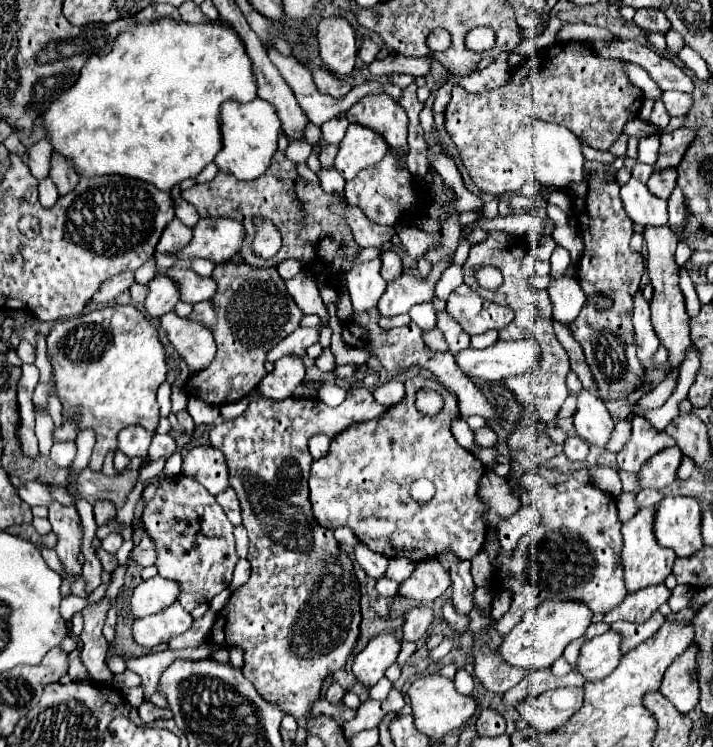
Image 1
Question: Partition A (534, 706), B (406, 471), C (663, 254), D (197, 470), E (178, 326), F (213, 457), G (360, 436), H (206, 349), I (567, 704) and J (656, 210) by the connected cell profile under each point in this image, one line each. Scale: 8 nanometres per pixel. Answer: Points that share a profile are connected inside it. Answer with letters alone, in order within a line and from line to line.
A I
B G
C
D F
E H
J

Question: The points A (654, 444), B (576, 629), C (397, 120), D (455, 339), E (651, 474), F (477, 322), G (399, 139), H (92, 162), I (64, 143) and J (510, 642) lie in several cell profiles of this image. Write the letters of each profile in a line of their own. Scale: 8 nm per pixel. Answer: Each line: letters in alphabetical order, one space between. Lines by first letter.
A
B J
C G
D
E
F
H I

